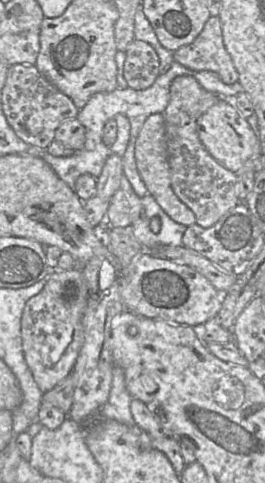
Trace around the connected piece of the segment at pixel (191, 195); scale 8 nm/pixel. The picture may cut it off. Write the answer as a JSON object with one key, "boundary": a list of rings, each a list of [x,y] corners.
{"boundary":[[[177,76],[170,85],[169,103],[162,114],[166,125],[172,189],[193,211],[196,224],[203,228],[214,226],[240,203],[235,194],[237,174],[226,169],[208,153],[197,131],[198,118],[220,100],[220,96],[205,90],[194,77]]]}

